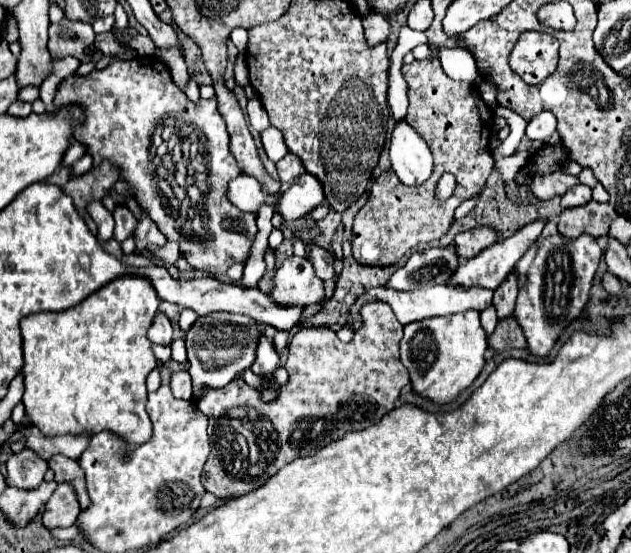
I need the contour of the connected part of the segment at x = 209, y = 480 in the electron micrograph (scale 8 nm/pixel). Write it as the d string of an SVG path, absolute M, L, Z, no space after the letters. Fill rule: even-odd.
M371 302L363 306L363 328L349 344L343 344L327 326L297 330L289 342L289 382L279 388L275 400L261 400L259 390L247 386L243 378L235 378L219 390L207 388L197 400L199 410L209 418L211 438L211 454L201 476L205 490L217 498L237 498L263 486L291 460L315 454L349 430L379 422L383 414L393 410L401 388L409 382L409 372L399 360L401 336L403 326L389 304ZM237 410L243 414L241 418ZM251 412L255 418L249 418Z

